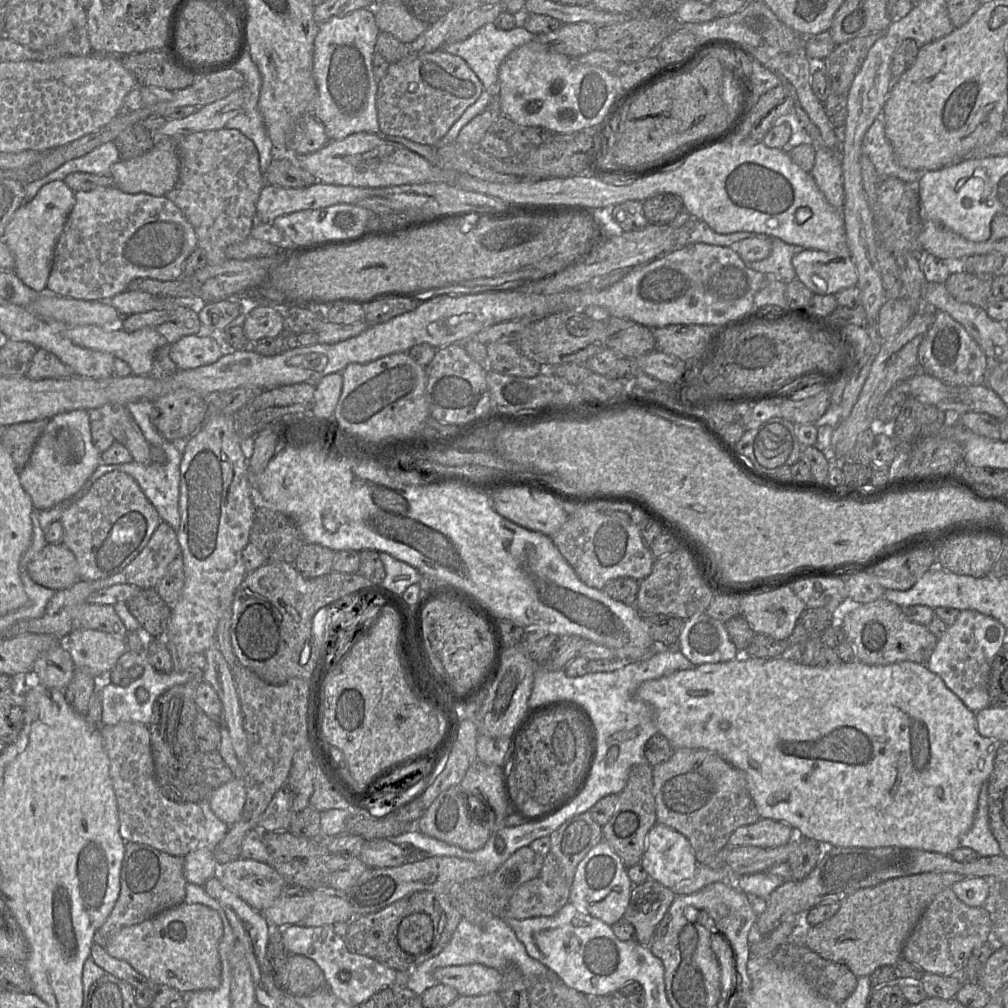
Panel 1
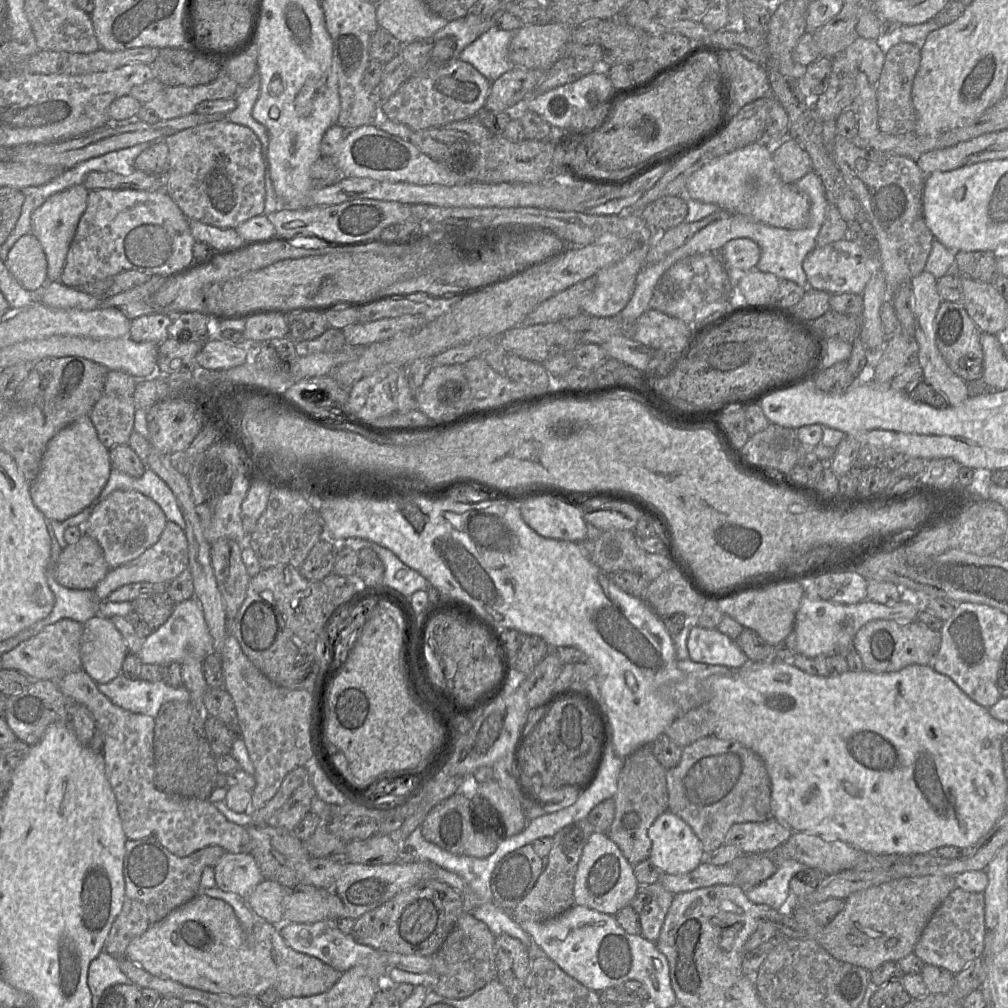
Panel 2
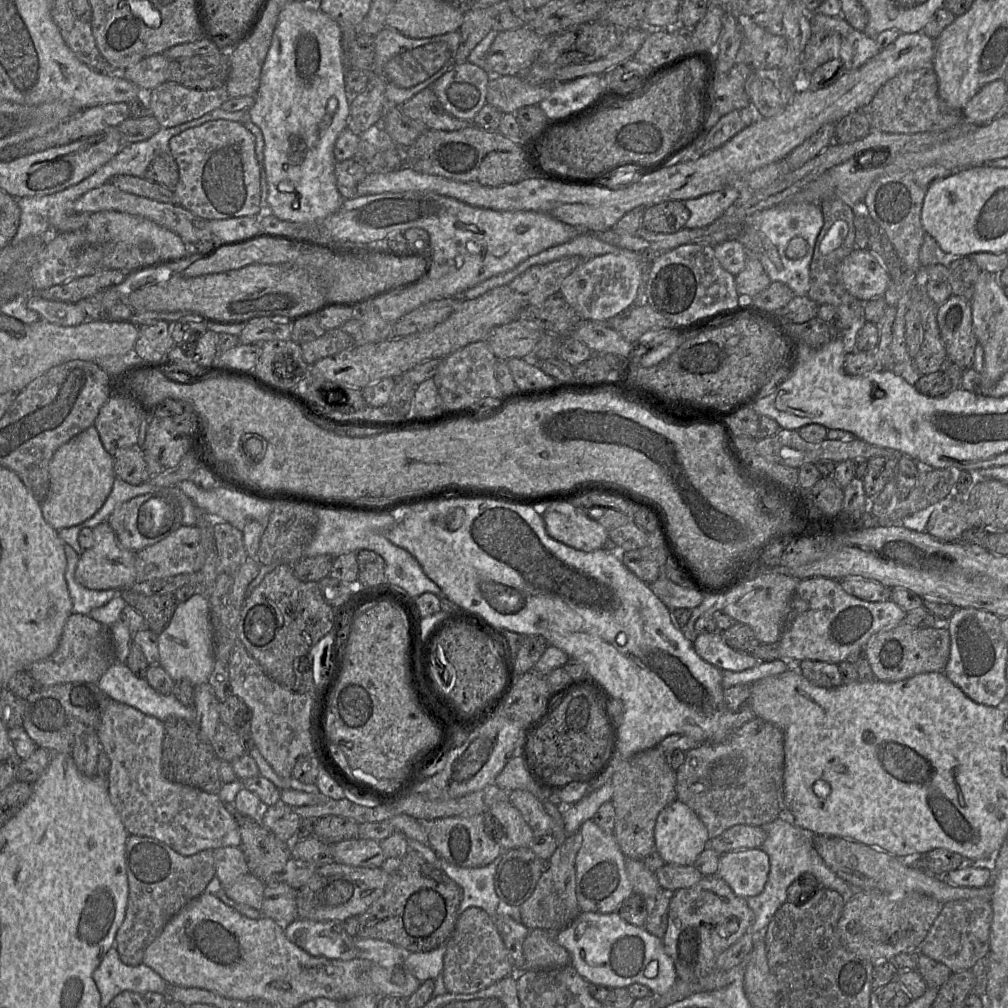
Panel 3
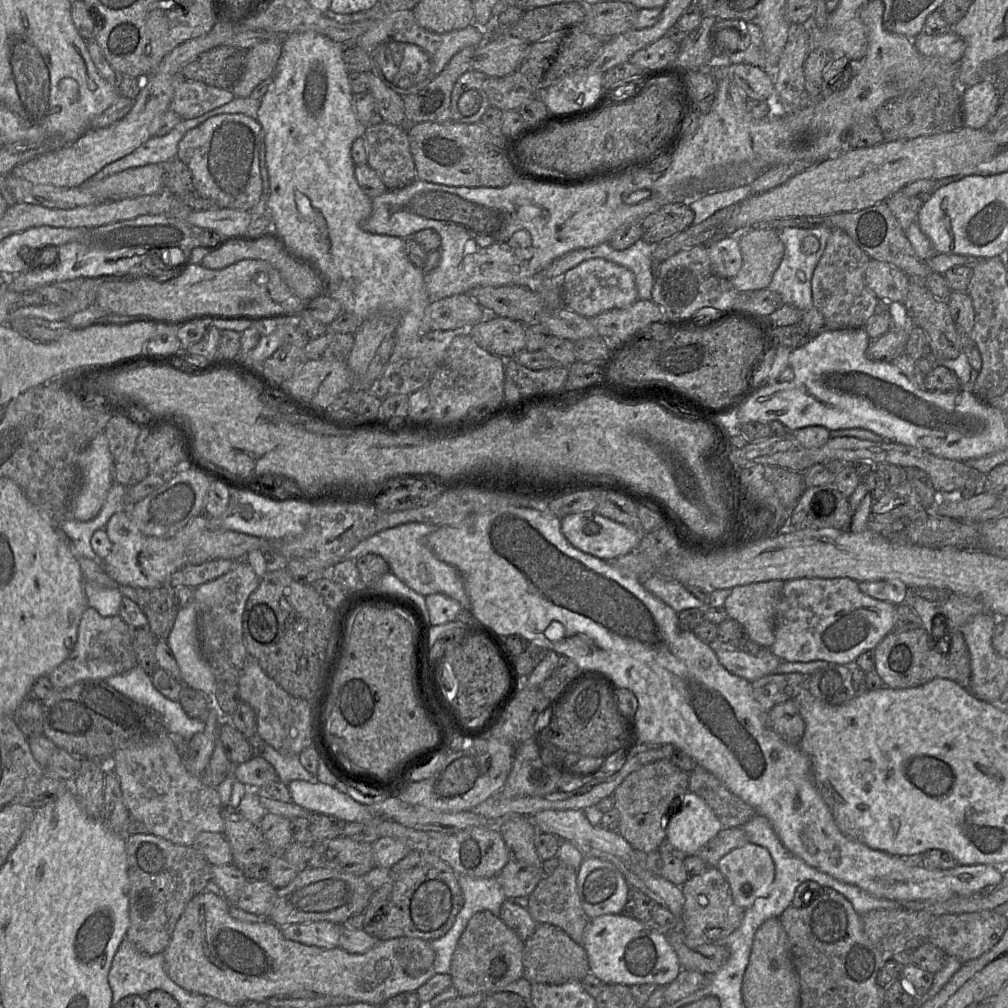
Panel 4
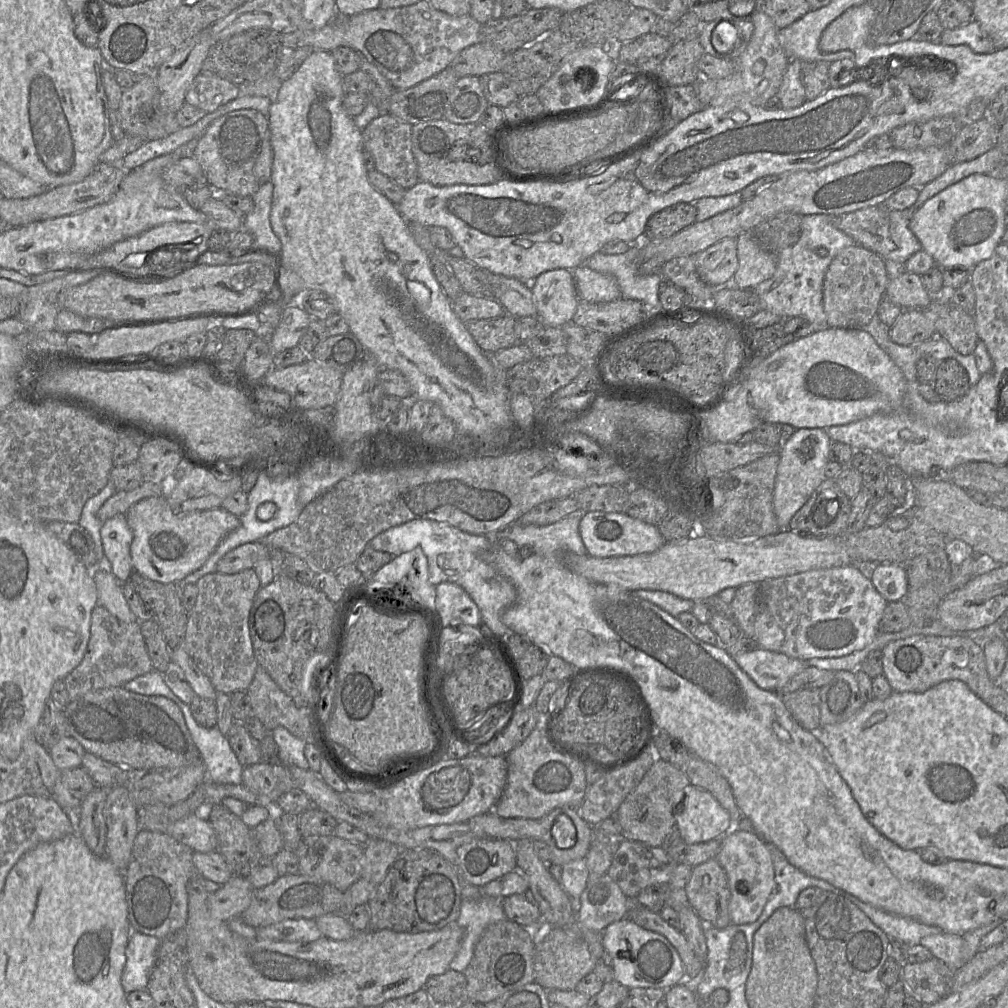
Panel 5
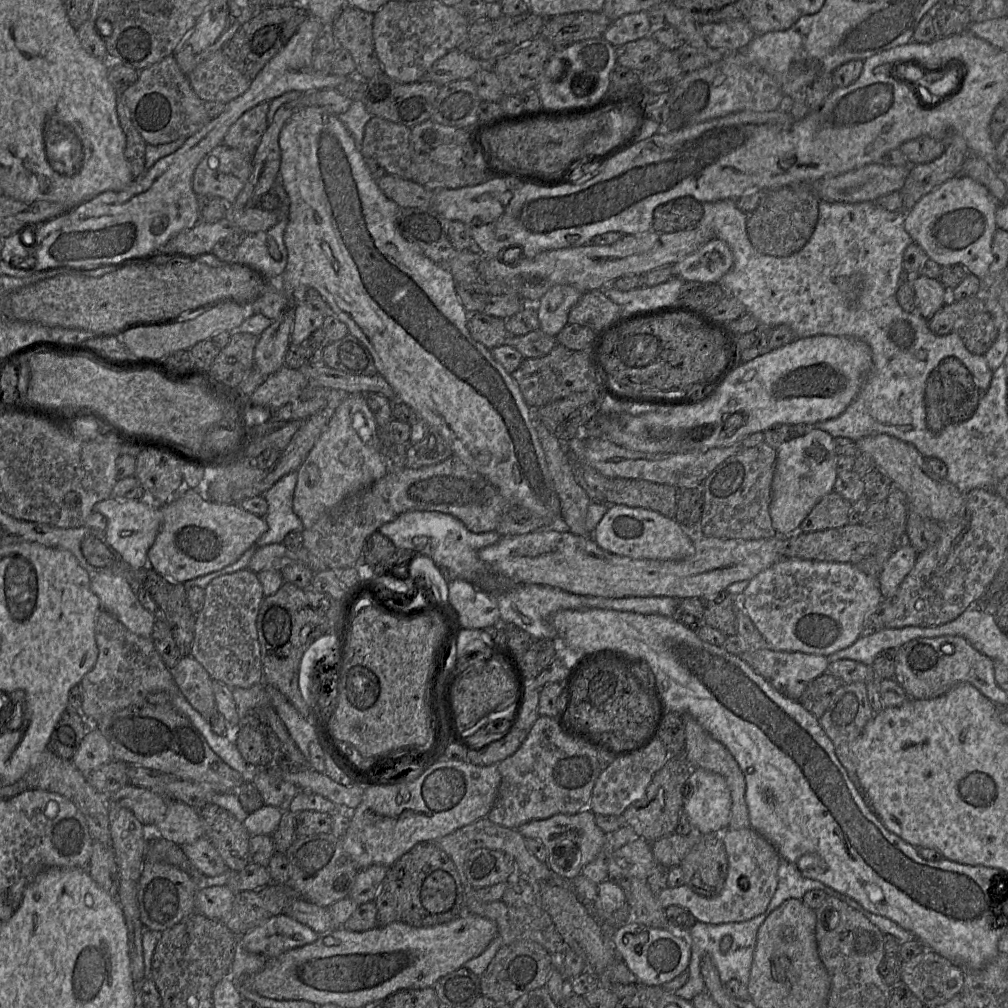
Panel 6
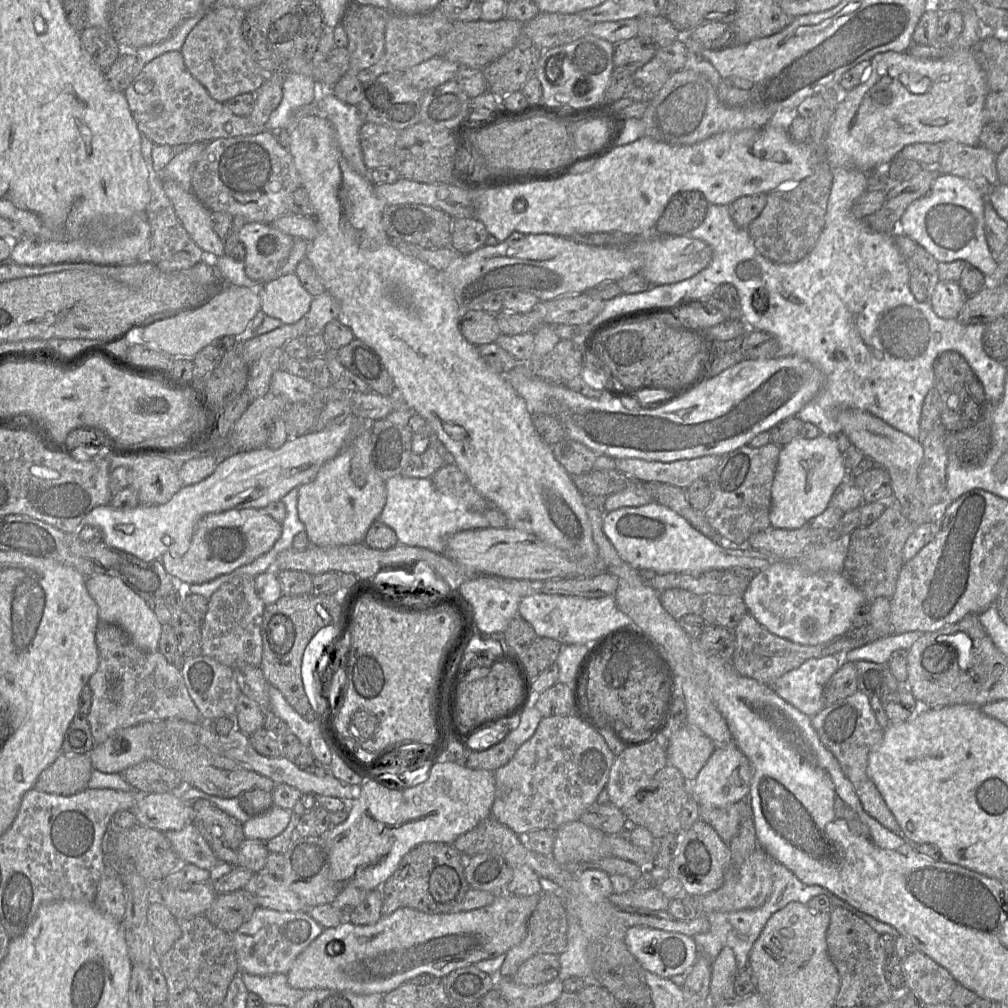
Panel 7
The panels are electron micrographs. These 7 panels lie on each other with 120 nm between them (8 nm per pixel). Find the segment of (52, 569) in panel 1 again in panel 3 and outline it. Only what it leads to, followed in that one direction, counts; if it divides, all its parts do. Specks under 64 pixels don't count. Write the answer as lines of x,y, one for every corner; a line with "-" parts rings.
107,521
93,528
94,543
79,555
75,568
75,580
90,590
127,589
136,582
136,552
124,548

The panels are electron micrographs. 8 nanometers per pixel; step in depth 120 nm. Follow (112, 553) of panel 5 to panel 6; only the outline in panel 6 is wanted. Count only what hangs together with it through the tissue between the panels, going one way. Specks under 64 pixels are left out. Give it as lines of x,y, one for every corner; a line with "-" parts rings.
109,497
96,503
92,512
99,512
105,516
107,527
105,537
108,543
132,567
145,567
148,563
147,552
153,545
162,524
162,505
149,499
118,500

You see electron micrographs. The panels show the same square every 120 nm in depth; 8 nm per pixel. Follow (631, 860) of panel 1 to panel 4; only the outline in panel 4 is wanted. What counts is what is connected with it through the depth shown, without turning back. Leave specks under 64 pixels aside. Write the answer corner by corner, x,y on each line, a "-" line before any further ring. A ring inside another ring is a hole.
667,759
647,764
629,774
612,794
614,808
620,815
617,832
634,850
651,852
657,850
666,836
666,820
673,816
670,808
679,806
678,795
682,797
688,791
689,772
680,770
-
669,804
669,806
668,806
-
668,806
668,816
665,812

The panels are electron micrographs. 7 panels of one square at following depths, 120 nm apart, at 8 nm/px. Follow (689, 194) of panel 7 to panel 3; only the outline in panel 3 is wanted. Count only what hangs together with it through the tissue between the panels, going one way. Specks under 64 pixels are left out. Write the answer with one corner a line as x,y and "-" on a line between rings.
669,200
645,209
642,227
656,233
675,233
685,228
690,211
681,200

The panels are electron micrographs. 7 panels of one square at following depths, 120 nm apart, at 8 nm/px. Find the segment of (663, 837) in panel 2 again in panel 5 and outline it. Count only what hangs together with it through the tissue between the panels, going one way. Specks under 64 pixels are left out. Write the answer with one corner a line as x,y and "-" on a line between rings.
690,785
679,802
678,815
675,814
675,826
683,842
696,844
721,839
733,828
733,820
708,791

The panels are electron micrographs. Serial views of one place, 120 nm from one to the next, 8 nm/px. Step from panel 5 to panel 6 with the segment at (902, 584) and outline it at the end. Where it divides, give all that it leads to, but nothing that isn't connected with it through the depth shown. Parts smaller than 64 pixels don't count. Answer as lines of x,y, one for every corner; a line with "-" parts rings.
909,542
903,543
886,561
878,578
884,598
893,598
905,577
913,569
918,552

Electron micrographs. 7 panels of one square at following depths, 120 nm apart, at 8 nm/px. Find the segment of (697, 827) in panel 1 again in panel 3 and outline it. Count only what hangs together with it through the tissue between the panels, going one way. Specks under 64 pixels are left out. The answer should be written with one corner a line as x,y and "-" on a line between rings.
753,719
743,724
739,729
731,733
724,741
716,743
699,744
685,753
685,761
676,771
676,799
687,805
705,825
710,839
713,839
724,831
736,825
761,826
772,823
783,815
782,787
784,773
784,736
782,731
775,725

